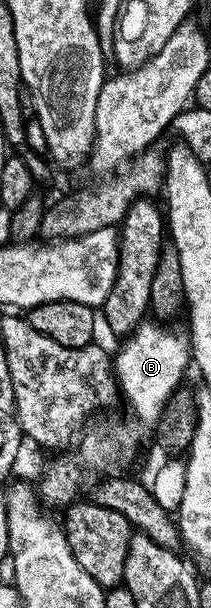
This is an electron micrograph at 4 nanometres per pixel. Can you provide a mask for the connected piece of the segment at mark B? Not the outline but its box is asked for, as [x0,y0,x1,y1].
[39,322,191,506]

